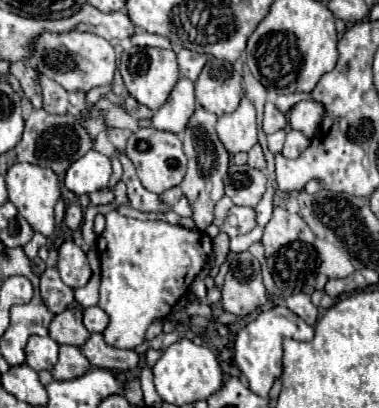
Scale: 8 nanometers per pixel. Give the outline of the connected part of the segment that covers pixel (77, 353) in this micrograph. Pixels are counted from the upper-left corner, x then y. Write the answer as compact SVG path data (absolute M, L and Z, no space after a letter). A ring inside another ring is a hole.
M62 345L60 347L60 359L52 369L52 377L58 381L68 381L68 379L82 377L86 371L90 371L90 363L82 355L82 351L78 347Z

